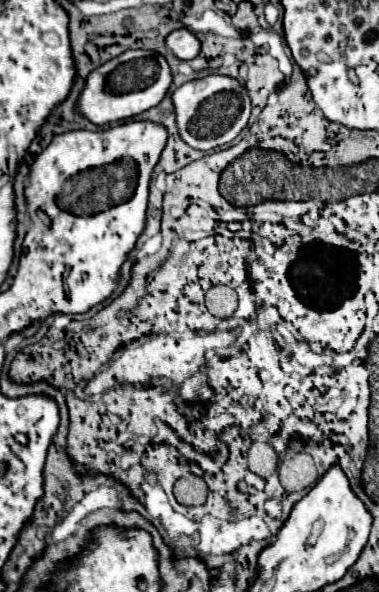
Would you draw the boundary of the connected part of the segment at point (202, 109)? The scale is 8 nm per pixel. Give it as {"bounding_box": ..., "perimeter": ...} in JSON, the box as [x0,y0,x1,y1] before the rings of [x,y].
{"bounding_box":[172,74,252,152],"perimeter":[[[208,74],[206,78],[182,84],[172,94],[172,102],[176,108],[176,124],[182,140],[188,146],[204,152],[232,142],[248,126],[252,110],[246,86],[238,78],[224,74]]]}

